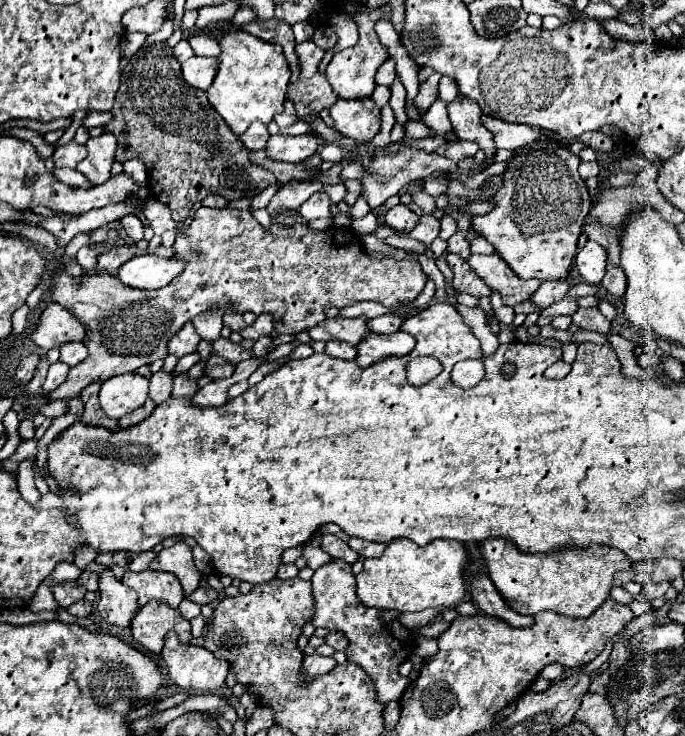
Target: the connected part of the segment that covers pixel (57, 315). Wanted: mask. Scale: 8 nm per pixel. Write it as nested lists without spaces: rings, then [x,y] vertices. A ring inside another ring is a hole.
[[[49,303],[39,317],[37,329],[31,333],[31,339],[37,347],[49,351],[67,341],[83,341],[85,327],[81,321],[61,305]]]

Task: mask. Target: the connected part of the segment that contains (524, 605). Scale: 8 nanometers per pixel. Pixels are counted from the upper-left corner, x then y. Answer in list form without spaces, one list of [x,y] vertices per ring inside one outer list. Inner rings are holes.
[[[493,537],[479,543],[481,559],[487,567],[487,575],[505,597],[507,605],[523,615],[535,615],[539,611],[555,611],[565,617],[585,619],[589,617],[607,597],[615,585],[613,575],[619,569],[629,569],[631,561],[613,547],[589,545],[589,547],[567,547],[551,553],[521,553],[515,543]]]

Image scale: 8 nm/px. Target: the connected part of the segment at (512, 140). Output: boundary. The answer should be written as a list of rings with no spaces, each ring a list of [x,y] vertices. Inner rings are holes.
[[[483,117],[481,123],[495,135],[495,145],[499,149],[523,149],[525,145],[539,141],[541,137],[541,131],[527,125],[509,125],[505,121],[495,121],[491,117]]]

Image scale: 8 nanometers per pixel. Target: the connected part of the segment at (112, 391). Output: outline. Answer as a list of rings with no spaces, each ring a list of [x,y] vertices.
[[[139,373],[111,377],[101,385],[99,391],[101,409],[107,413],[107,417],[115,419],[135,411],[147,399],[147,385],[149,381]]]

